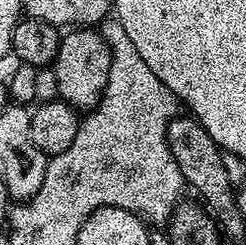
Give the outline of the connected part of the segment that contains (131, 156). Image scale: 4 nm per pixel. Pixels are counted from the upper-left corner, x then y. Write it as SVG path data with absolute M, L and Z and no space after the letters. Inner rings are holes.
M105 19L100 22L98 31L112 52L110 79L99 105L83 118L74 143L60 153L56 165L64 165L64 161L68 161L68 165L72 165L72 161L80 161L80 165L100 165L99 209L119 205L147 219L153 226L167 226L181 200L182 178L178 163L174 163L174 155L168 150L166 131L181 112L181 102L176 100L170 87L146 67L142 55L138 55L138 47L130 43L130 35L126 35L126 27L122 27L120 21Z

